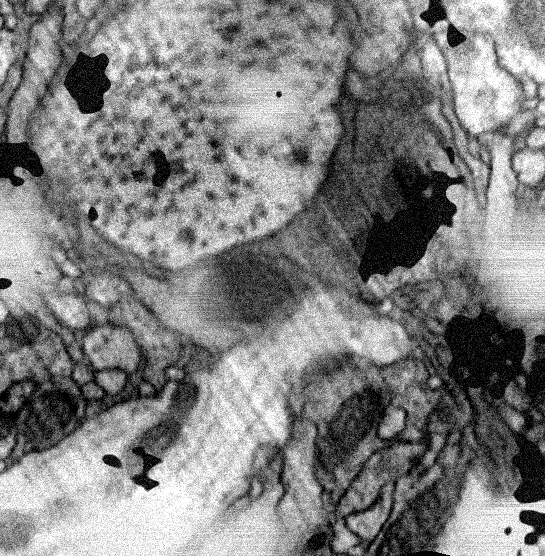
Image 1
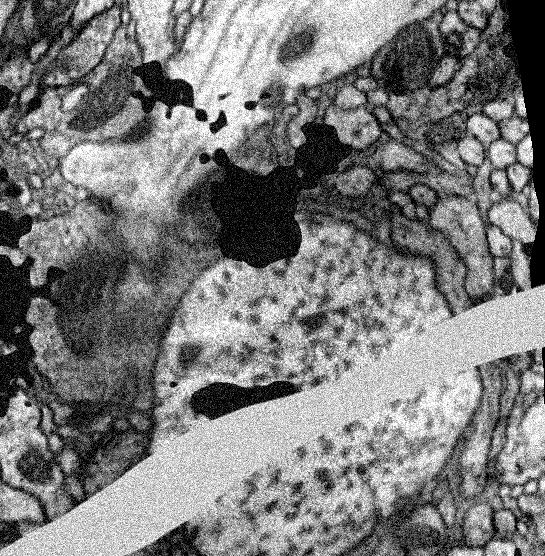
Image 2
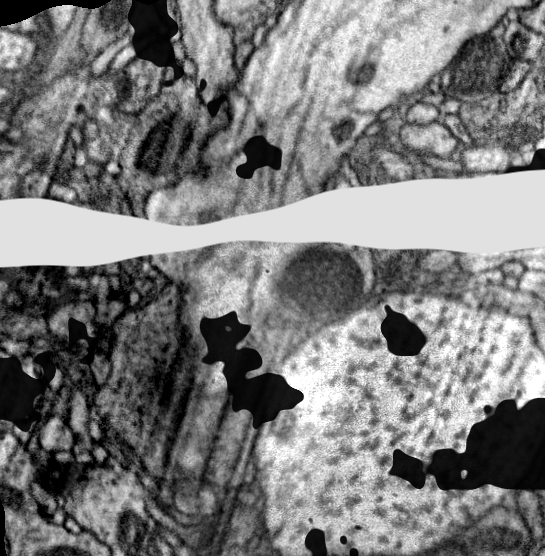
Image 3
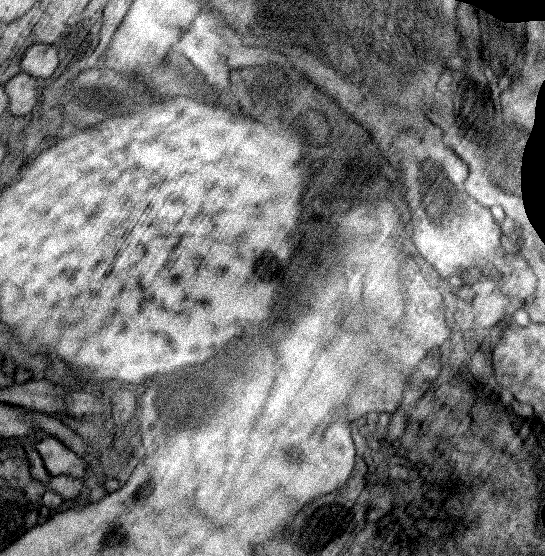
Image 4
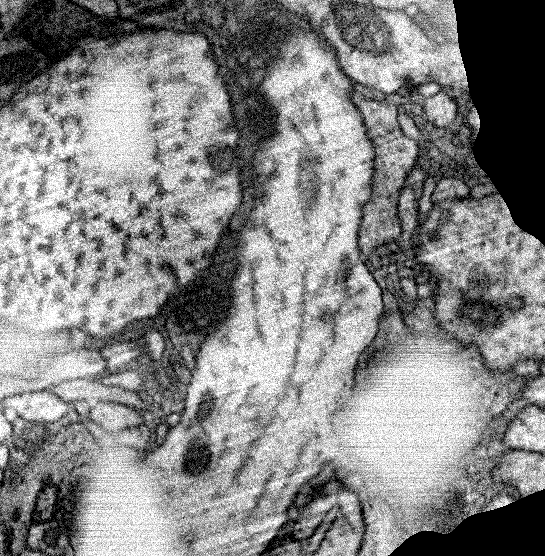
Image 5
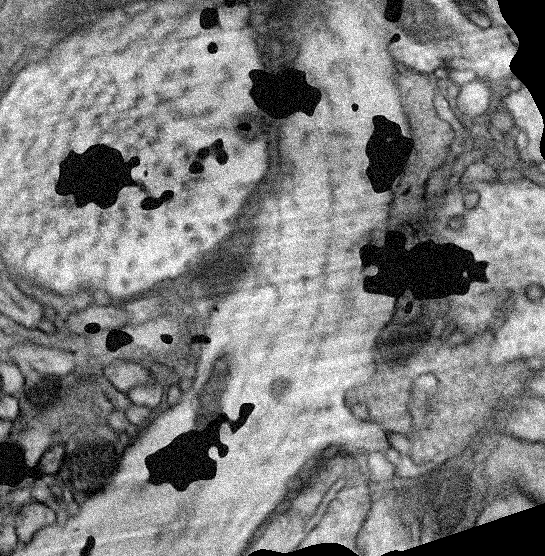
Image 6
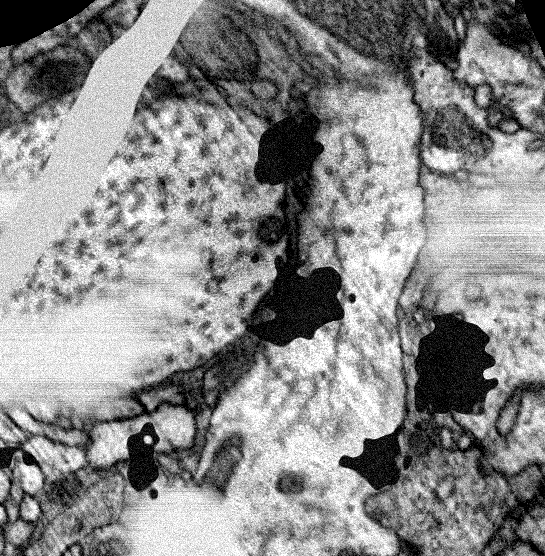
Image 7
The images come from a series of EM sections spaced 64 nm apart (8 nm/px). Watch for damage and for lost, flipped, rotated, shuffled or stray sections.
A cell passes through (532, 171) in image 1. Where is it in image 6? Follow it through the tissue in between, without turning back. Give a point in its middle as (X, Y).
(474, 97)

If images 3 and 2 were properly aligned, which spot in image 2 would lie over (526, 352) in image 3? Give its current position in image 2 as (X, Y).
(431, 297)

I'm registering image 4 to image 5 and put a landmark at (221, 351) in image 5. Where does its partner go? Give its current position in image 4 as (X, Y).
(184, 442)

